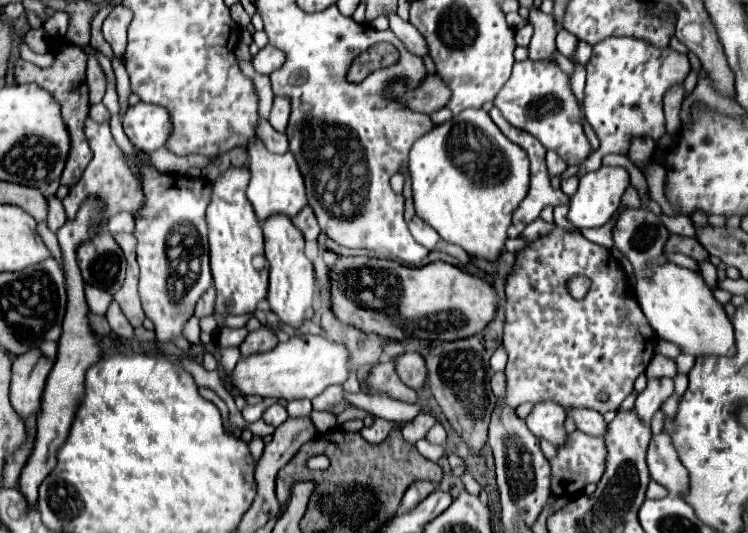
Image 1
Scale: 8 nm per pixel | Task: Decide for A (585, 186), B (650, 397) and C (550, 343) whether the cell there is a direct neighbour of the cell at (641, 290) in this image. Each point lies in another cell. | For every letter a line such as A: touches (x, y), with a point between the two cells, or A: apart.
A: apart
B: apart
C: touches (643, 313)

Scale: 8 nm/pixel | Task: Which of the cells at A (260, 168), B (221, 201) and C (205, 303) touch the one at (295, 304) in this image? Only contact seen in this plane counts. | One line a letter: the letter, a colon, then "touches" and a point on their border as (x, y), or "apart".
A: touches (277, 214)
B: touches (266, 258)
C: apart

